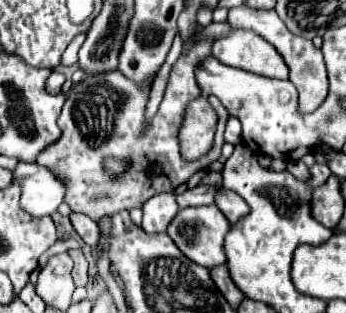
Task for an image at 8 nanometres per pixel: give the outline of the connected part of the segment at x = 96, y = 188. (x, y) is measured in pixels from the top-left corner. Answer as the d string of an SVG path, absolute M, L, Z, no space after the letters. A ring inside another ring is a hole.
M214 39L198 41L188 55L182 55L174 63L164 99L156 117L152 119L148 133L142 133L148 91L138 89L138 85L122 77L120 71L106 73L102 77L88 77L70 89L66 105L58 117L58 127L62 129L62 135L58 141L50 143L44 149L44 153L38 153L36 161L42 165L50 165L54 173L58 173L62 181L66 181L66 203L72 207L72 211L84 213L90 219L98 221L102 215L142 207L142 203L152 195L176 189L178 185L186 183L198 169L206 167L210 161L216 161L220 157L228 113L216 97L210 97L210 105L218 113L218 127L212 149L208 151L204 161L184 161L180 157L178 143L178 129L184 121L186 105L202 95L198 83L194 81L194 69L198 67L198 61L202 61L202 57L210 55L212 41ZM106 155L128 159L128 169L118 175L106 173Z

